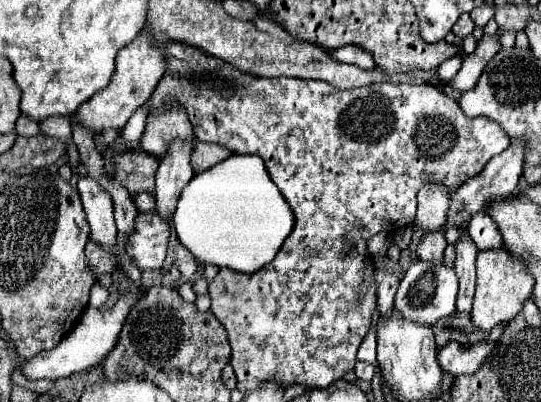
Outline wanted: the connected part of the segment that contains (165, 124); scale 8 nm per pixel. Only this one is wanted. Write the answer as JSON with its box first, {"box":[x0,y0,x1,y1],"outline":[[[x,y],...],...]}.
{"box":[141,107,193,159],"outline":[[[173,107],[163,113],[151,113],[147,117],[147,127],[141,139],[141,149],[157,159],[165,157],[171,143],[183,139],[185,143],[193,141],[193,127],[181,107]]]}

